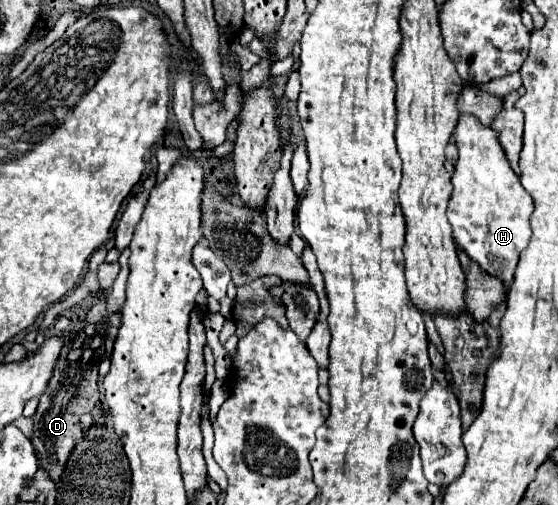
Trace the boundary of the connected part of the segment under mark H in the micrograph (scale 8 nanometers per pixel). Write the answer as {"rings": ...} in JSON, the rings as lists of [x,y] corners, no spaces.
{"rings":[[[460,115],[452,139],[458,149],[458,163],[452,175],[454,191],[448,203],[448,219],[454,229],[454,239],[462,251],[482,267],[482,271],[510,285],[518,257],[532,235],[528,219],[534,203],[528,191],[518,183],[518,175],[498,143],[498,131],[482,127],[474,115]]]}

